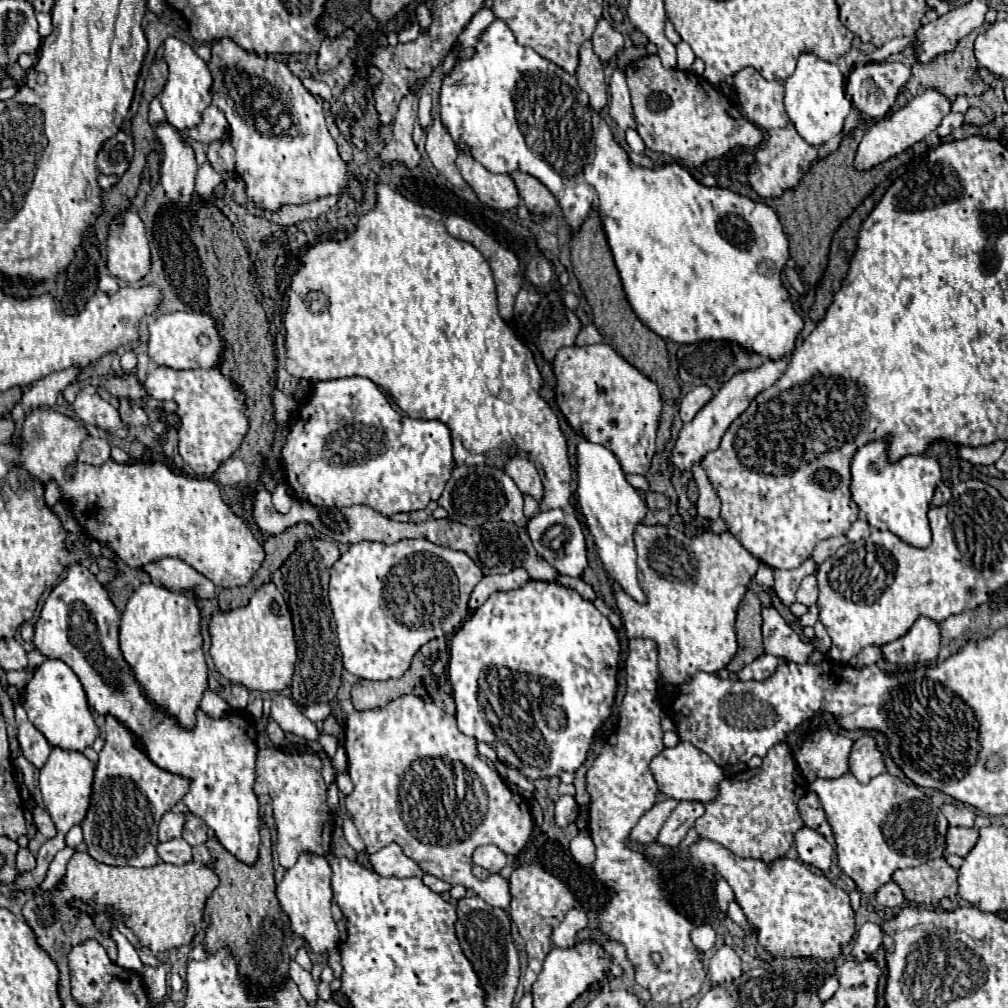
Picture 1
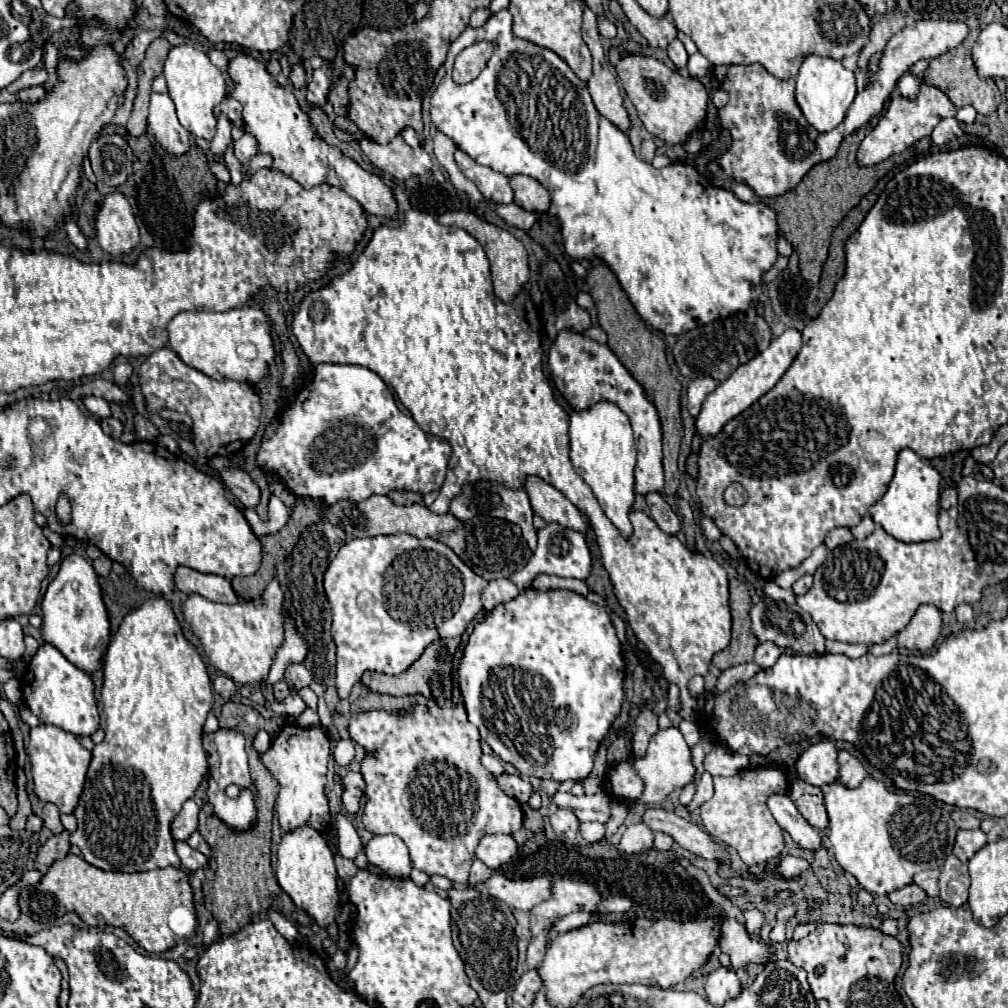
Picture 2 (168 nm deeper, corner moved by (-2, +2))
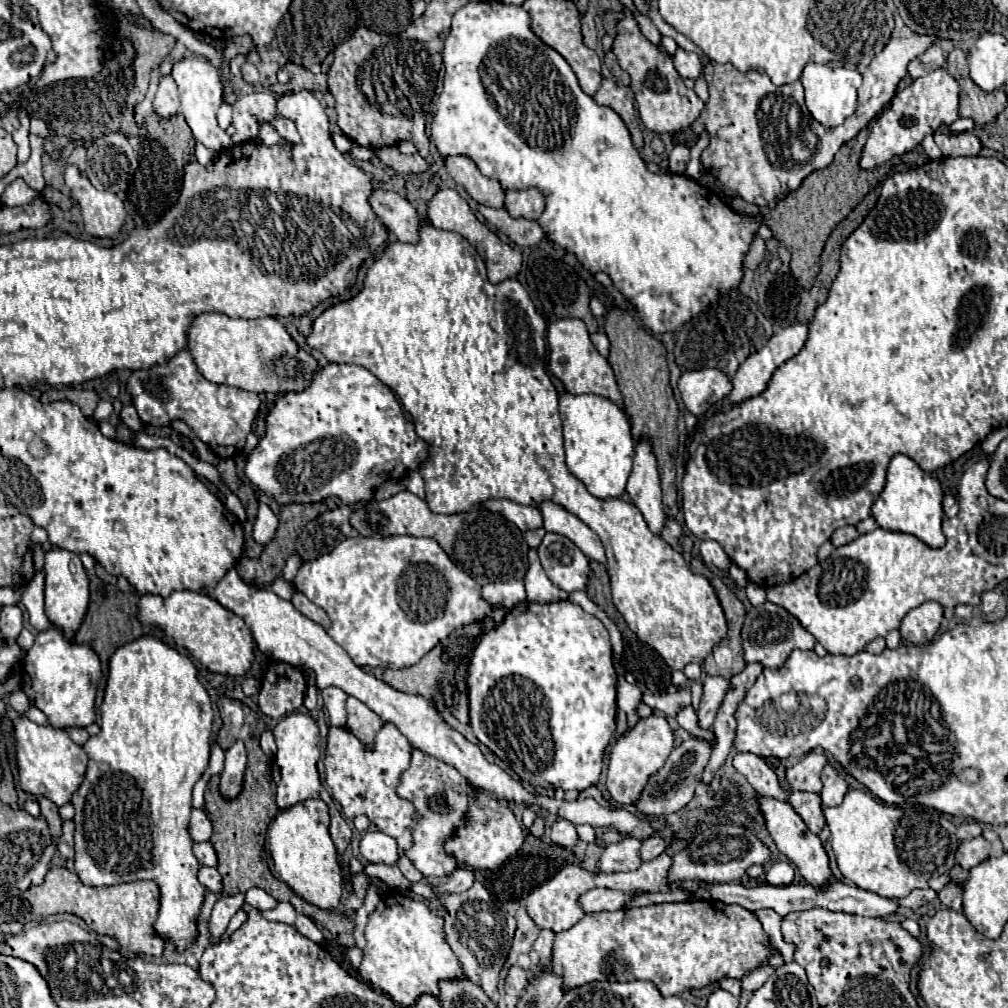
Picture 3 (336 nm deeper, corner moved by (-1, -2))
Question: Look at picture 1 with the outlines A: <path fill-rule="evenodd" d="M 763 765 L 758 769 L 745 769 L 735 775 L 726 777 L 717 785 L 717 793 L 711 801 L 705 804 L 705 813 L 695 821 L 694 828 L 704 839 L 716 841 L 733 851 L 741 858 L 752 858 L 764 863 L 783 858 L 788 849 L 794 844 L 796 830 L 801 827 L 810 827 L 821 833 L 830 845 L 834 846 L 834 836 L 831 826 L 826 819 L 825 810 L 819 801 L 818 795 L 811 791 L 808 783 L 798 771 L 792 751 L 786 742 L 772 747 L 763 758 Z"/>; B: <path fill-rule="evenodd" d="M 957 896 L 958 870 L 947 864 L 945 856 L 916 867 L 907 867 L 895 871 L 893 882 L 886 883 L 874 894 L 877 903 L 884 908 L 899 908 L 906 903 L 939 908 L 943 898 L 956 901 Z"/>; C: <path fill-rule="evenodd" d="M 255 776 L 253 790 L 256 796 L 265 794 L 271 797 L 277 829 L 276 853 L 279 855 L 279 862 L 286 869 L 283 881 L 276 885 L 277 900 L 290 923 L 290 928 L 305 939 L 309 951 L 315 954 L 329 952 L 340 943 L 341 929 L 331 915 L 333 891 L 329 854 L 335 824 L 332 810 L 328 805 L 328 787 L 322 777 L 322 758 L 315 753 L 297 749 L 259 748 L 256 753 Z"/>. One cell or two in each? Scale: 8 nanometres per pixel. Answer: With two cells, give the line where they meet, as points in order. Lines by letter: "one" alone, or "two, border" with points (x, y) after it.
A: two, border (809, 789), (797, 802), (798, 813), (804, 825)
B: two, border (893, 882), (903, 891), (907, 902)
C: two, border (328, 855), (302, 851), (295, 858), (294, 863), (286, 869)

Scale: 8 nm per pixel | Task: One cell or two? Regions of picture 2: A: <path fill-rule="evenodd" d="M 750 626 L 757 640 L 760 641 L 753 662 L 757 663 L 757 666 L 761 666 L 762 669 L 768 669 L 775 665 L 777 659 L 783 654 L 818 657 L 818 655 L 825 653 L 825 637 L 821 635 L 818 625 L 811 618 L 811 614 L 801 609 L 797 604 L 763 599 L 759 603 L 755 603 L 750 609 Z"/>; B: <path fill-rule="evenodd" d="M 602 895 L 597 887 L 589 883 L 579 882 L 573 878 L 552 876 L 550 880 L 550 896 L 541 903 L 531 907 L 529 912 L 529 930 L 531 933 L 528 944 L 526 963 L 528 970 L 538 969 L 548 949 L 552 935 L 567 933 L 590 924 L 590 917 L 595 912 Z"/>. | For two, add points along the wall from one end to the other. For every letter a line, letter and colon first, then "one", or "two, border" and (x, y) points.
A: two, border (760, 643), (771, 641), (781, 646), (789, 646), (800, 653)
B: two, border (591, 914), (586, 911), (566, 914), (552, 928), (552, 934)

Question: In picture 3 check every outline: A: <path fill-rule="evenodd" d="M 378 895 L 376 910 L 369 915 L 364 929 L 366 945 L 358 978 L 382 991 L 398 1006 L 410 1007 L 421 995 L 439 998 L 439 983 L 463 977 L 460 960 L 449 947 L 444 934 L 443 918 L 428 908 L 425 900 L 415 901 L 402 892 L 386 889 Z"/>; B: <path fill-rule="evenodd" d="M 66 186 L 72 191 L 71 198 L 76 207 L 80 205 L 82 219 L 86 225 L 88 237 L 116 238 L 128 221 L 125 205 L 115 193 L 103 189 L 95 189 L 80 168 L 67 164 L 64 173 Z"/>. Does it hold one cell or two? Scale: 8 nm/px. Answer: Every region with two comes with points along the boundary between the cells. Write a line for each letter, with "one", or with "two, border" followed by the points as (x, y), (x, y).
A: one
B: one

